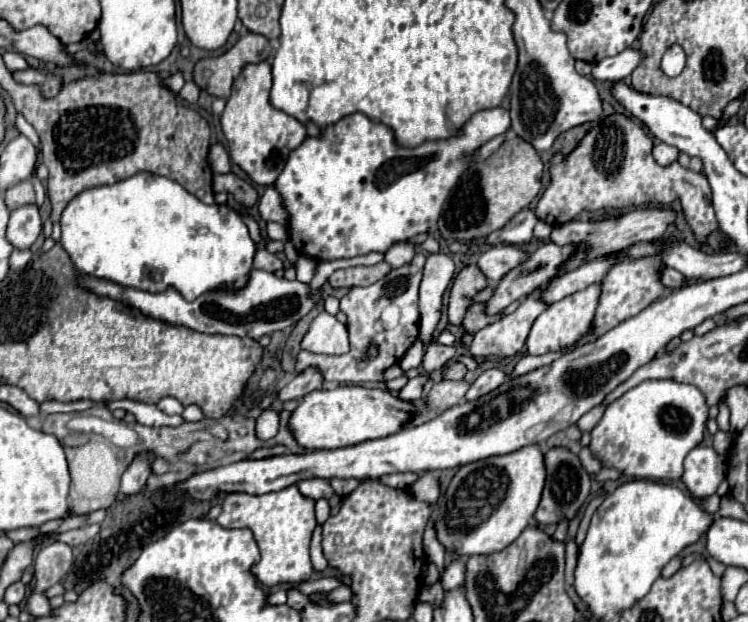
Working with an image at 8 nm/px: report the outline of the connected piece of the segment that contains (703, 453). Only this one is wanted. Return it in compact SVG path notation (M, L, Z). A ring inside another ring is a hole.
M697 446L685 458L683 484L697 500L705 500L717 492L725 472L727 464L721 454L717 454L713 448Z

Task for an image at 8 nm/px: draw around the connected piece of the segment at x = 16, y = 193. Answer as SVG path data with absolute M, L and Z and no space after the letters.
M23 180L21 184L9 188L9 192L5 192L5 204L9 210L15 210L19 206L25 206L25 204L35 204L35 190L33 190L33 184L29 180Z

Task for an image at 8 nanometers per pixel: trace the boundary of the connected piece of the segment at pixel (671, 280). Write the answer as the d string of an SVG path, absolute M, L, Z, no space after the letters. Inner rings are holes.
M663 266L663 268L661 268L661 284L663 284L665 288L677 290L677 288L683 286L683 280L685 280L685 276L683 276L681 272L677 272L677 270L669 268L669 266Z

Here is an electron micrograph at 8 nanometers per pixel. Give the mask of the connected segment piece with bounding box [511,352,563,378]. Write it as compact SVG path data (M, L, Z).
M549 352L549 354L543 354L543 356L531 356L531 354L527 354L527 358L521 358L519 362L517 362L517 366L515 366L515 370L513 370L513 378L517 378L517 376L523 376L523 374L527 374L527 372L533 372L533 370L537 370L537 368L541 368L541 366L545 366L545 364L551 364L557 356L561 356L563 352Z

